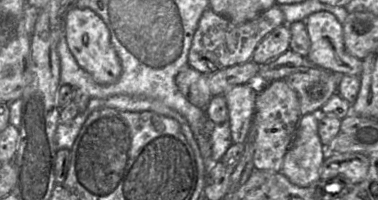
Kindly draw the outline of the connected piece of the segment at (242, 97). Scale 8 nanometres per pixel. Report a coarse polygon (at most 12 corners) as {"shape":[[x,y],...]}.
{"shape":[[258,85],[224,95],[232,142],[244,143],[252,126]]}

